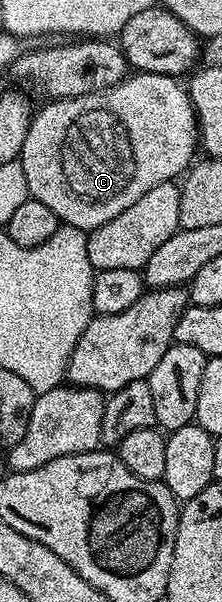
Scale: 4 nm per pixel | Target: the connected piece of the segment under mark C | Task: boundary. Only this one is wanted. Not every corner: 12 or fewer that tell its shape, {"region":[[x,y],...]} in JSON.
{"region":[[135,72],[31,118],[31,198],[89,231],[181,178],[187,86]]}

